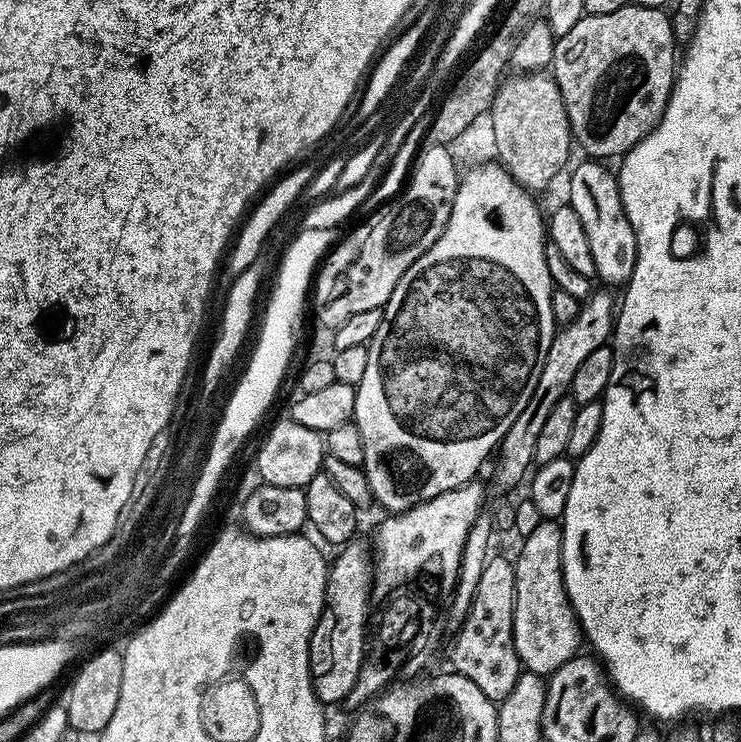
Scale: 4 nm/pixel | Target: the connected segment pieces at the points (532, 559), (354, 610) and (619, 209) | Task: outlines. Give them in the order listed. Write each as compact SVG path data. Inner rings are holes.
M556 518L541 519L530 535L523 537L520 553L514 556L516 565L516 601L514 602L514 646L518 650L521 665L529 672L537 672L541 678L547 678L558 670L582 648L580 624L572 609L570 598L564 585L564 563L562 562L561 521Z
M353 538L339 549L336 561L331 561L328 569L328 585L326 586L327 611L332 612L332 629L328 632L328 664L315 673L312 689L321 704L339 705L350 694L354 682L360 677L360 667L366 655L364 639L368 632L364 627L368 624L368 603L374 597L374 556L360 538Z
M585 159L585 164L580 164L572 172L572 177L568 180L567 203L572 205L574 214L578 214L578 219L582 222L582 230L586 230L586 242L590 242L590 254L594 257L595 279L601 280L601 285L612 286L608 284L627 285L628 280L634 274L634 266L638 258L638 242L630 222L626 218L626 210L622 206L620 197L620 182L615 171L603 168L603 163L595 159Z

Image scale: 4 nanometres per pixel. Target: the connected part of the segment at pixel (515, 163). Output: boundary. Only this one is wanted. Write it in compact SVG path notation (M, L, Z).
M523 73L513 77L497 89L494 102L489 108L493 119L497 159L520 185L536 194L539 193L538 190L548 187L567 164L570 148L574 146L572 128L569 126L569 115L566 114L561 91L549 73Z

